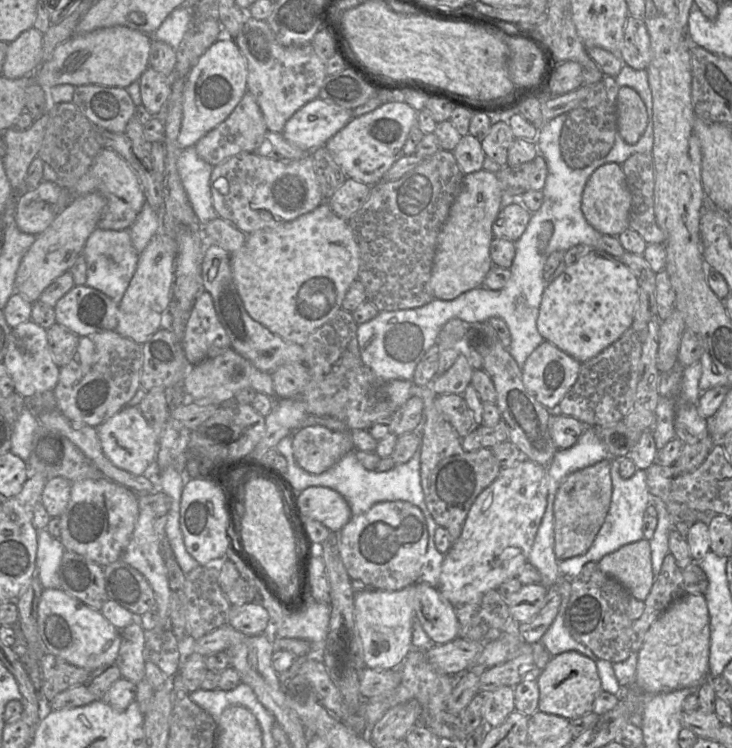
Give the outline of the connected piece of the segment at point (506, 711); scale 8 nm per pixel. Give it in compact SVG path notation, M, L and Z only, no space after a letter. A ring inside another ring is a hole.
M502 686L495 691L479 692L483 694L483 723L490 727L501 725L515 711L514 688Z

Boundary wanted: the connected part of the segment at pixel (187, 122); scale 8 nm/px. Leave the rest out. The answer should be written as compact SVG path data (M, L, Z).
M234 39L216 41L196 61L186 77L183 90L183 116L178 145L180 149L194 146L206 133L216 128L232 113L247 92L247 61Z

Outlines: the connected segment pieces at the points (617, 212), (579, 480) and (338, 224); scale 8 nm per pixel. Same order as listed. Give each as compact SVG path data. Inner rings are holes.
M608 163L599 167L588 179L583 194L581 209L586 221L602 235L618 236L629 228L629 212L632 203L622 165Z
M611 460L575 471L561 483L553 504L554 552L558 561L584 554L594 542L611 504Z
M323 202L313 211L277 228L248 234L244 245L231 253L230 265L238 293L251 318L282 339L302 346L311 333L342 309L349 286L358 280L360 251L348 222Z

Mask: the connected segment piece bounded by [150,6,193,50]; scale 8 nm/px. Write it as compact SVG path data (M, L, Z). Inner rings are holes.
M182 6L176 8L150 35L151 40L163 41L177 50L185 33L192 25L192 16L191 9Z

